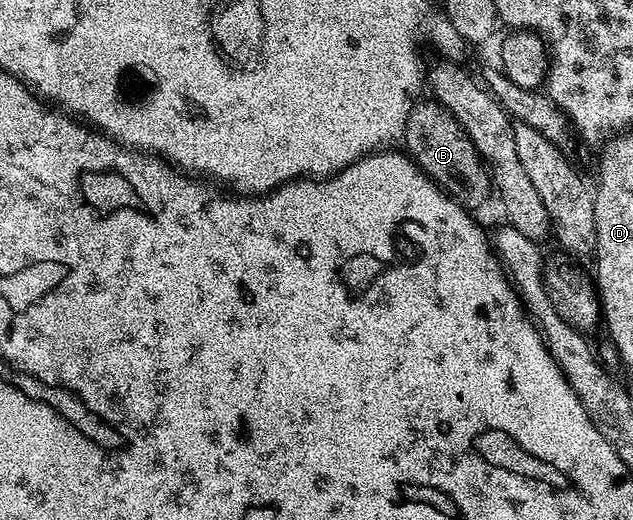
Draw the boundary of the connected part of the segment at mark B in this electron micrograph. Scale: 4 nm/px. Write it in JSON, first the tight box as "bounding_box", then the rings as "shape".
{"bounding_box":[401,100,493,211],"shape":[[[416,100],[409,111],[401,138],[402,148],[428,179],[464,209],[476,211],[493,197],[493,181],[485,162],[476,151],[475,144],[467,137],[467,132],[459,125],[459,120],[438,101],[423,100]]]}

